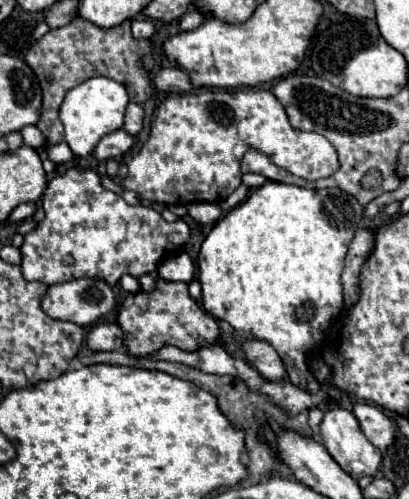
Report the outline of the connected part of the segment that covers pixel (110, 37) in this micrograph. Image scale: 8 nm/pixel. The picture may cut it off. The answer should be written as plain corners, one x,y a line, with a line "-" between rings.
75,17
69,25
49,29
25,55
27,65
35,71
41,91
43,91
43,119
39,119
37,129
45,135
47,147
63,141
63,125
59,121
59,107
67,91
89,77
107,75
109,79
119,79
127,87
129,99
135,103
145,103
153,93
151,71
143,67
141,59
151,55
149,39
135,39
131,35
131,21
117,27
97,27
83,17

